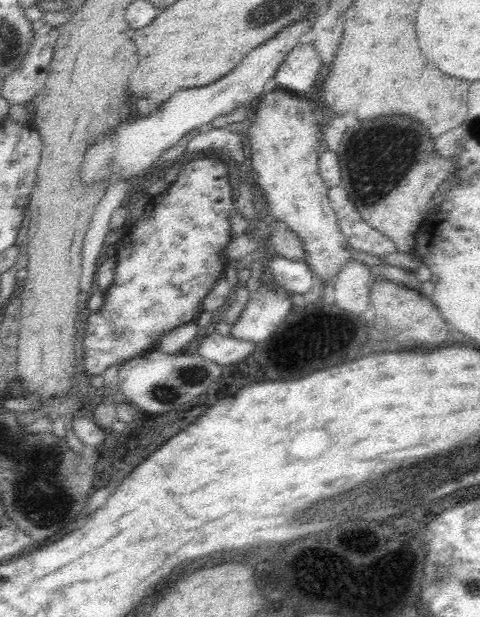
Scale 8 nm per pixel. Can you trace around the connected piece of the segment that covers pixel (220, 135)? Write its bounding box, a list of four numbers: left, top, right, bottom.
[187,127,247,162]

